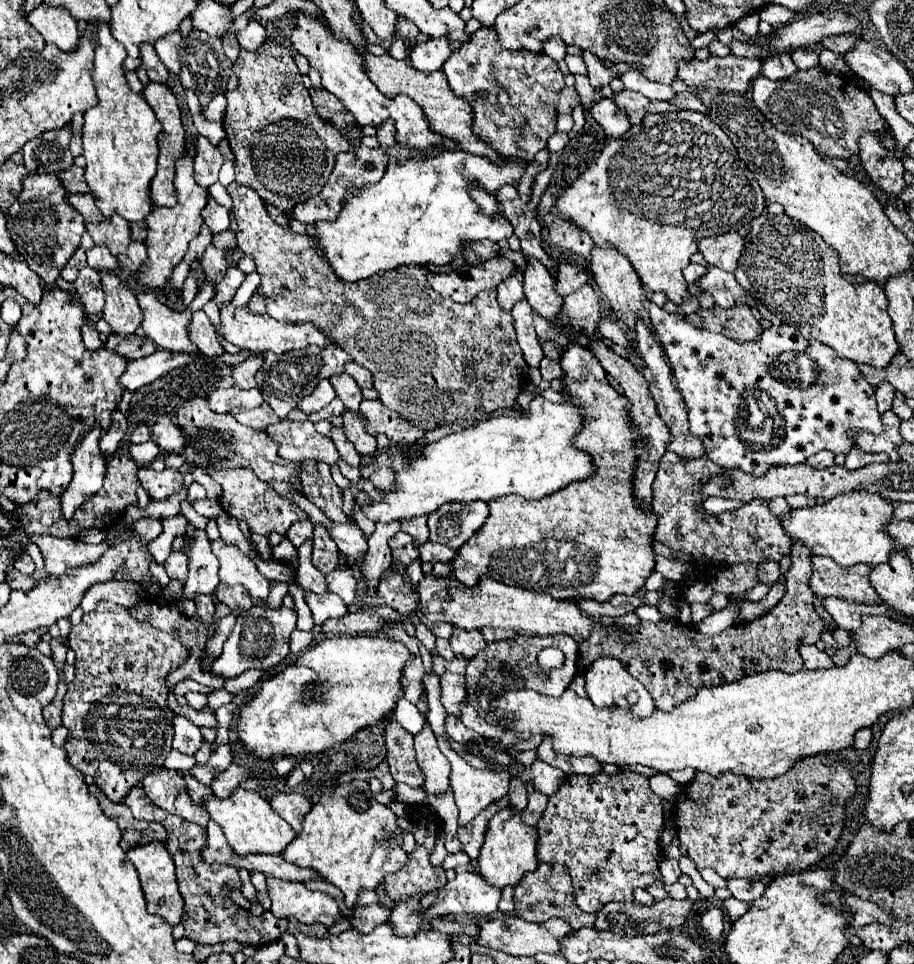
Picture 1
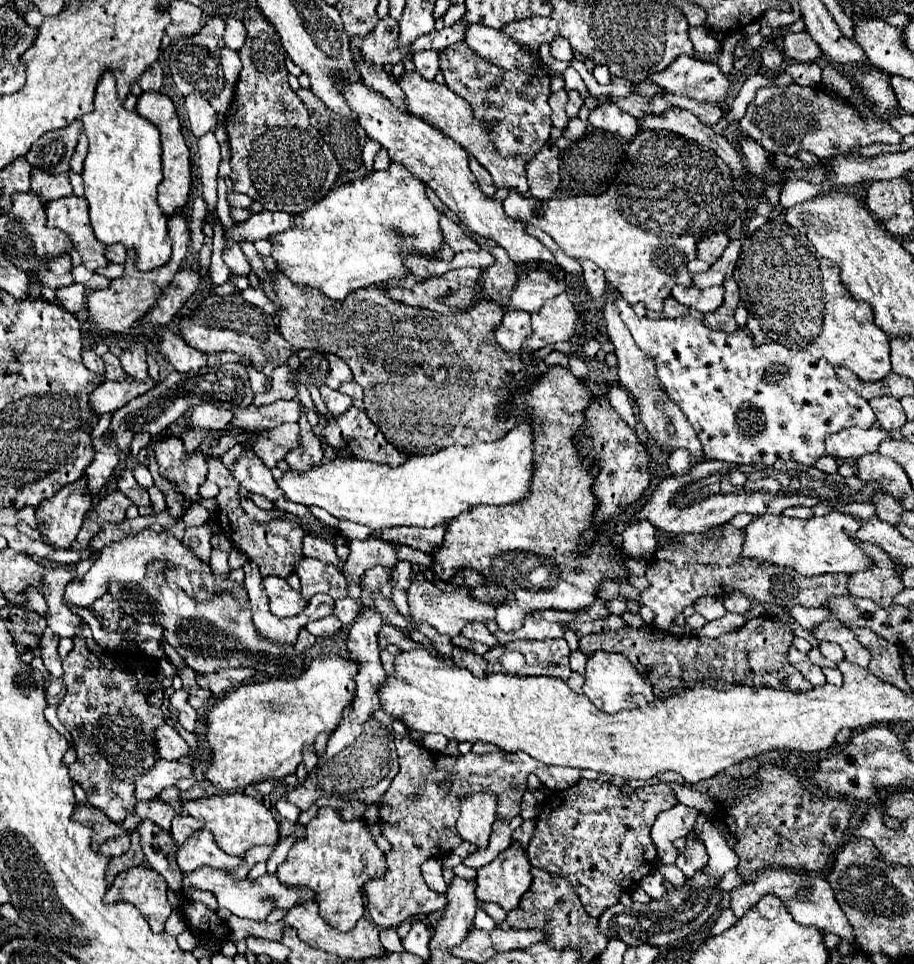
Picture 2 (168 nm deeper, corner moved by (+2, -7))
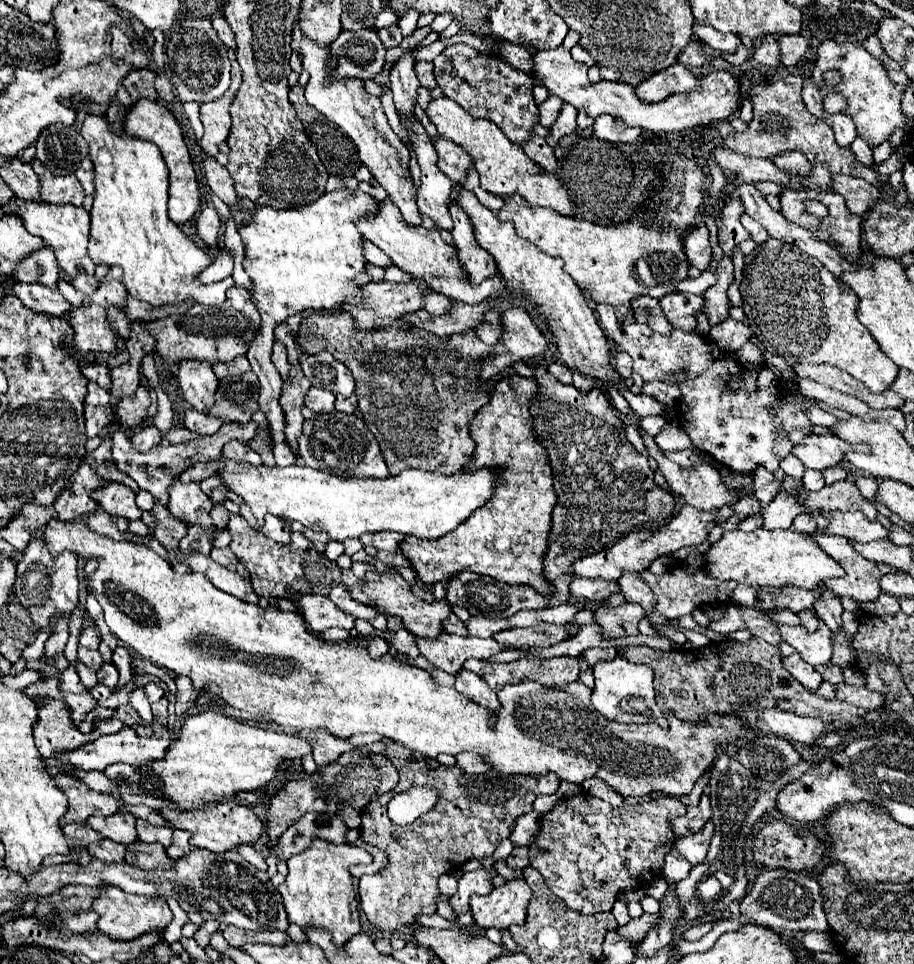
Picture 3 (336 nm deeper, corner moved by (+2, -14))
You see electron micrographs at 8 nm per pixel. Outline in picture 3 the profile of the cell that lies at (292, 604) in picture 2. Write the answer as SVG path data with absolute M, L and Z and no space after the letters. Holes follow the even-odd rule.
M292 596L300 614L304 616L308 628L314 632L324 632L328 628L354 628L354 616L342 612L328 596Z

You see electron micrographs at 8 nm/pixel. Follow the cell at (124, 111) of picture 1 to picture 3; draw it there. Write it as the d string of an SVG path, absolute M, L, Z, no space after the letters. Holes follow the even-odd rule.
M90 114L84 120L84 126L80 130L84 140L90 146L90 158L96 168L96 194L94 194L94 206L92 206L92 230L88 240L88 252L94 264L108 264L108 266L120 266L124 270L122 284L128 290L128 294L136 300L148 302L152 308L160 306L178 306L186 300L194 300L198 304L216 306L226 300L226 290L234 286L231 276L216 284L202 284L198 280L198 274L212 264L212 258L206 250L198 248L182 230L178 224L174 224L168 218L168 168L162 160L162 154L158 152L156 144L150 144L140 138L130 136L114 136L110 132L110 126L104 116Z

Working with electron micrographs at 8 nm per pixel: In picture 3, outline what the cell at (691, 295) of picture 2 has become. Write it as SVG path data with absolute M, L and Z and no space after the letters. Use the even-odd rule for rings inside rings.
M672 292L666 294L664 298L660 298L660 306L662 312L666 314L668 322L672 324L674 330L684 330L684 332L692 332L696 326L696 312L702 310L704 298L702 296L694 296L694 294L680 294L680 292Z

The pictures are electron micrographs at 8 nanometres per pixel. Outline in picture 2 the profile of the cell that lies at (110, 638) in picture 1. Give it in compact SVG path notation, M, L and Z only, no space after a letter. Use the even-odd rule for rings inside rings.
M76 629L74 635L74 649L64 659L64 683L66 683L66 695L62 703L58 705L58 719L66 727L66 731L72 735L74 749L78 753L78 759L68 765L70 777L84 789L86 799L92 807L100 807L106 811L106 815L112 821L122 821L126 813L130 813L136 805L134 801L134 779L142 777L148 769L154 767L154 761L158 759L158 749L154 741L154 733L160 725L166 723L164 713L160 707L148 703L148 695L152 693L152 683L156 683L156 659L154 657L142 657L134 653L118 653L114 655L116 665L112 669L106 669L102 665L102 659L86 645L86 637L82 635L82 629Z

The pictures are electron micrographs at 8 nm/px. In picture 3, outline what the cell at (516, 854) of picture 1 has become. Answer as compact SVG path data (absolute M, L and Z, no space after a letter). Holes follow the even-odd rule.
M522 878L506 882L502 888L494 888L488 896L470 900L474 924L486 930L506 930L512 924L524 924L530 896L532 892Z

